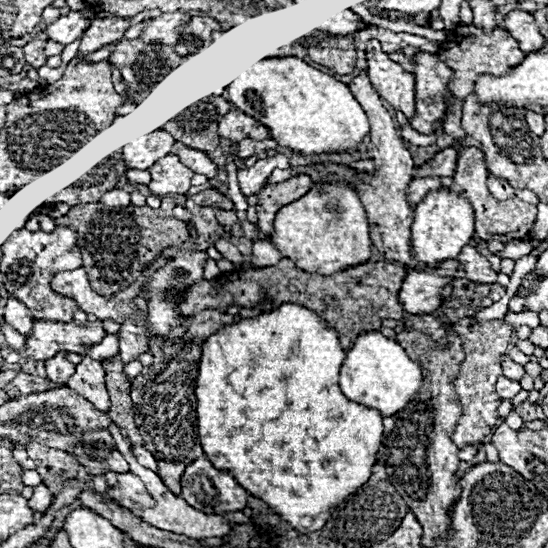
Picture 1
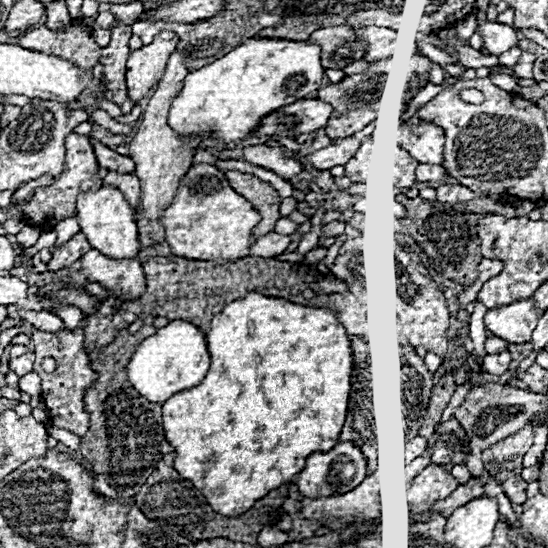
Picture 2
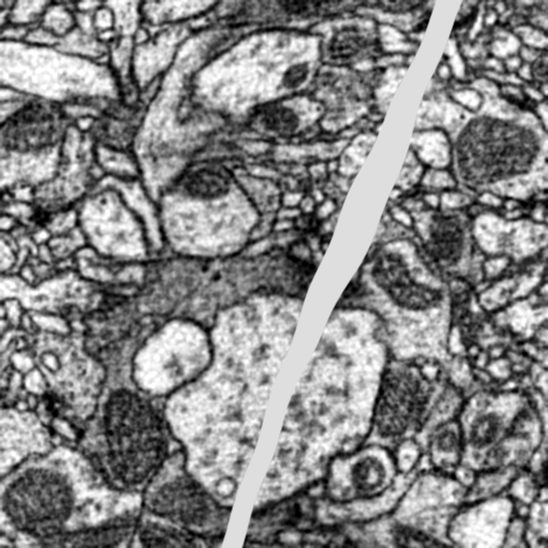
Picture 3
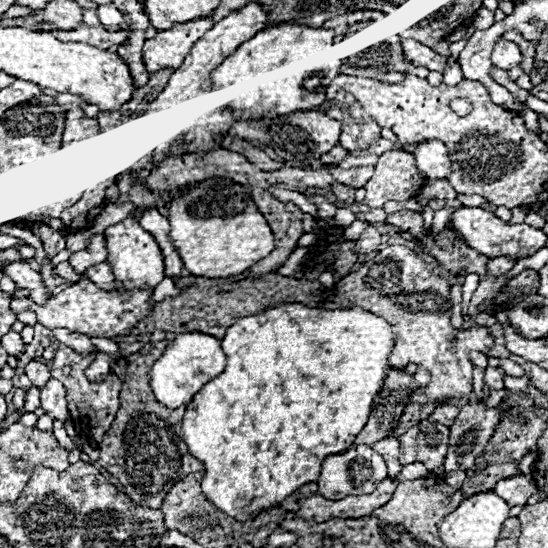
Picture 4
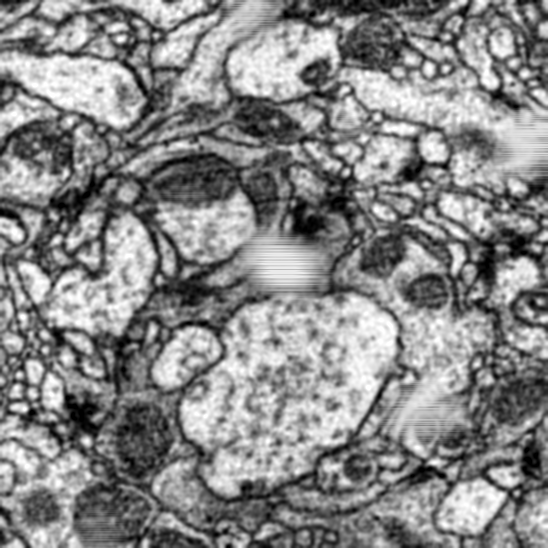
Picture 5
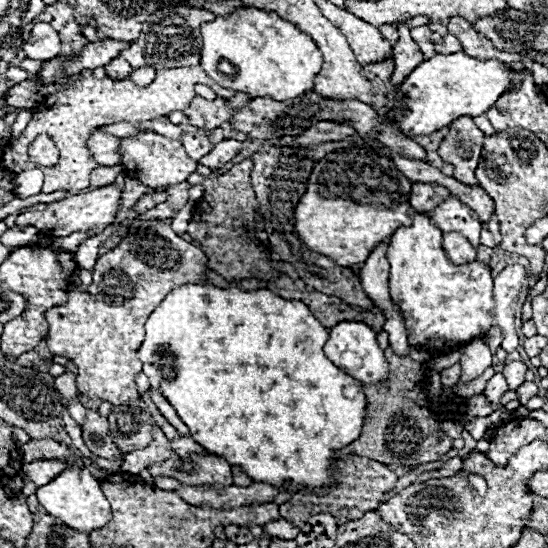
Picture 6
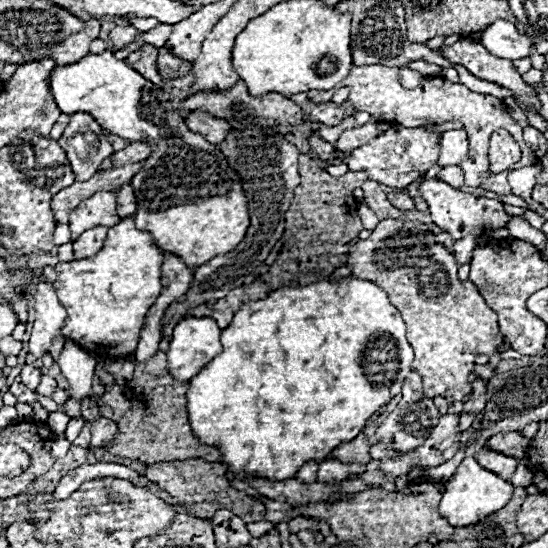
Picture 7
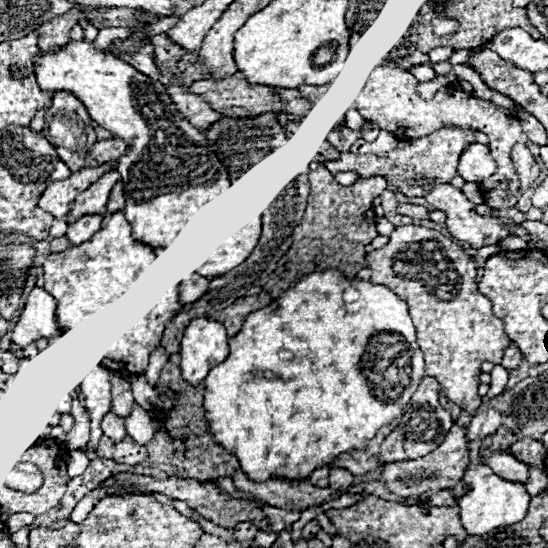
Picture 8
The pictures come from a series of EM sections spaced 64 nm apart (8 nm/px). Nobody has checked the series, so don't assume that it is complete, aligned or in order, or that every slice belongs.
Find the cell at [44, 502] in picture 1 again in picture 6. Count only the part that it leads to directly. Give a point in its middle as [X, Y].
[39, 472]

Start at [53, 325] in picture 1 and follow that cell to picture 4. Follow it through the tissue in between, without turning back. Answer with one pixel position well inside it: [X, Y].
[535, 316]

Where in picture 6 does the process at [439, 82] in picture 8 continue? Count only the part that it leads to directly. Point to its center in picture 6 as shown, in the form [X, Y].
[145, 76]

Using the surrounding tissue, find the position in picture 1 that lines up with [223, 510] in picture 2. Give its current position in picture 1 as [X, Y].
[319, 523]

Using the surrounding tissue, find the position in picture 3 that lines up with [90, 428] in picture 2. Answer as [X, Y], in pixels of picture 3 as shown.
[94, 426]

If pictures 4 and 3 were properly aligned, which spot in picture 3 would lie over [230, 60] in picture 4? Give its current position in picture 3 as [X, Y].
[219, 57]

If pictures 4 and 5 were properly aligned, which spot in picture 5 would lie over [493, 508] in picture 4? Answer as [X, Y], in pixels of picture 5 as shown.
[487, 497]

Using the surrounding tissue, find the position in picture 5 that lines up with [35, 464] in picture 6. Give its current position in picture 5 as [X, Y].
[512, 464]

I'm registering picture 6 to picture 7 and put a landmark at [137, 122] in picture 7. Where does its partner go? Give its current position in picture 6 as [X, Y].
[410, 122]

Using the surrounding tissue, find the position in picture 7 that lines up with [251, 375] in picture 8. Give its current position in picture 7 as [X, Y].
[244, 369]

